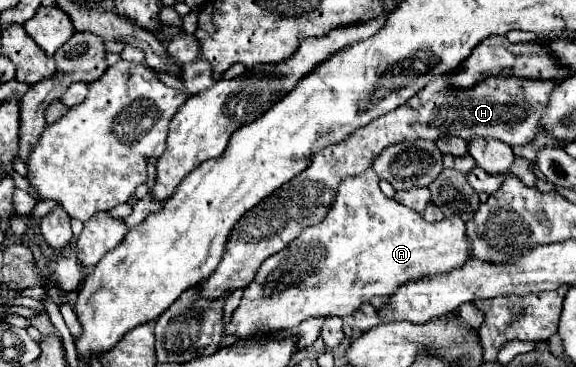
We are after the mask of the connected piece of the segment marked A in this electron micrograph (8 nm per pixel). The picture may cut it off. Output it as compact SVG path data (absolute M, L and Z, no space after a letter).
M365 170L359 176L343 178L333 208L321 224L305 228L289 248L263 262L257 278L243 290L243 298L225 326L225 334L249 338L255 328L261 332L281 332L291 330L313 316L353 316L361 304L375 296L389 298L399 286L411 280L447 274L461 268L467 262L467 250L469 242L465 240L465 222L461 218L453 216L437 224L429 224L421 214L387 198L379 190L379 178L373 170Z

